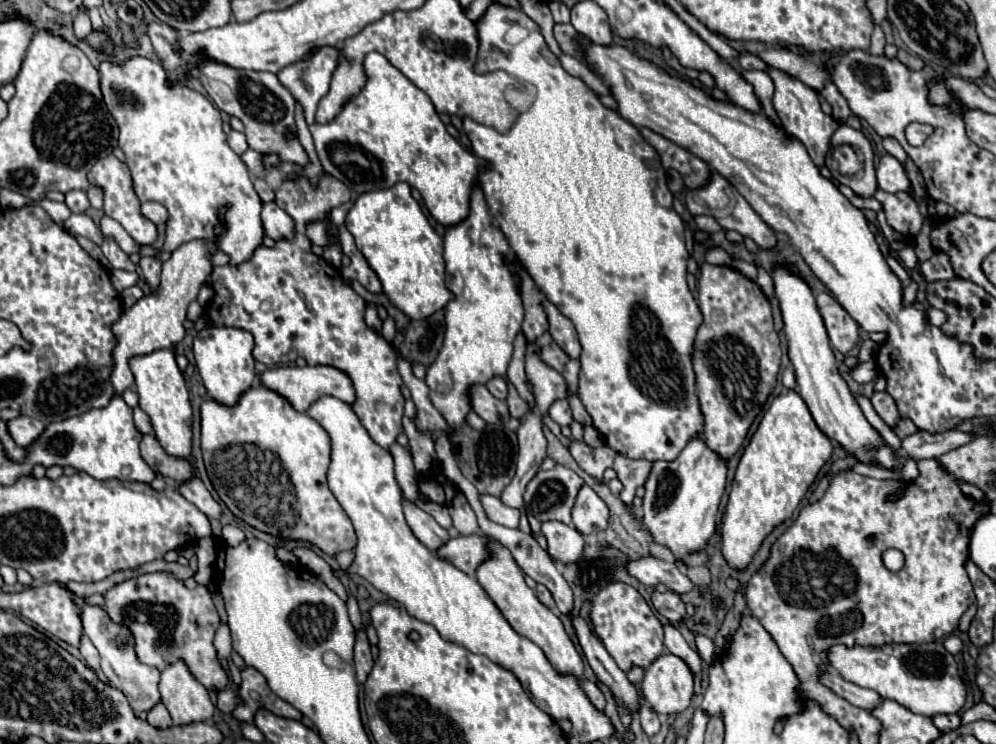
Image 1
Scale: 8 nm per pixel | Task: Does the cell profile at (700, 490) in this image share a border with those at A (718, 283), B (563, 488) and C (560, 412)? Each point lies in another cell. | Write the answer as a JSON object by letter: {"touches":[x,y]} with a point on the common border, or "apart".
{"A":{"touches":[713,449]},"B":"apart","C":"apart"}

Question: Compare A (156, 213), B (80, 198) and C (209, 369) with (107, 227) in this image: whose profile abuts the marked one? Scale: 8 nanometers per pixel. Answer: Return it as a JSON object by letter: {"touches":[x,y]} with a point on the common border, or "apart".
{"A":"apart","B":"apart","C":"apart"}

